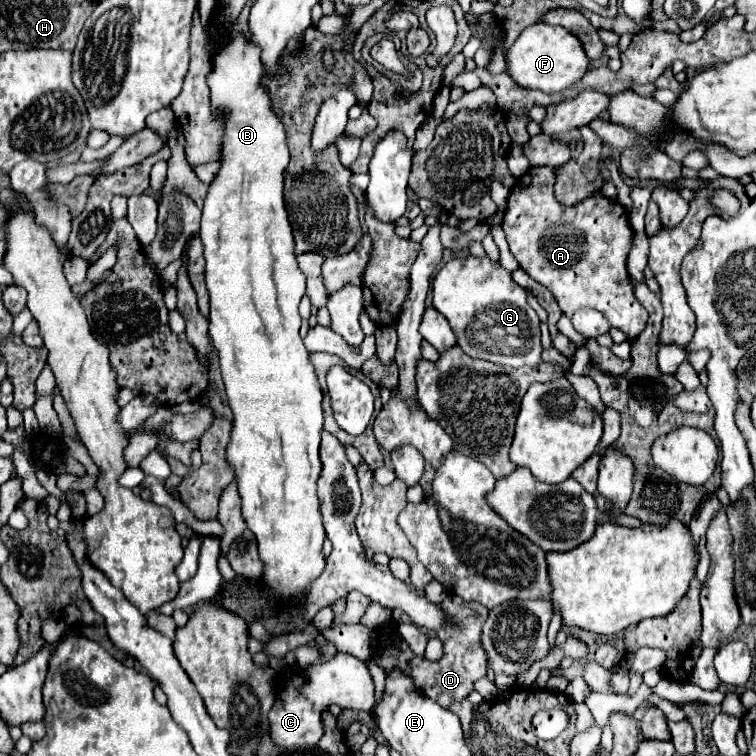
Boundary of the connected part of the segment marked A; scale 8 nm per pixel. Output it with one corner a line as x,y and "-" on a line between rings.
532,167
528,169
516,185
510,189
508,195
508,207
504,213
502,227
506,231
506,239
510,245
510,253
518,259
518,265
540,285
552,291
556,297
562,313
568,317
574,315
580,307
592,307
600,311
612,327
618,327
628,335
638,335
648,321
648,311
638,303
634,295
634,285
630,281
626,263
634,241
634,231
628,223
626,209
600,193
592,193
584,201
566,207
556,201
554,197
554,183
556,183
556,167

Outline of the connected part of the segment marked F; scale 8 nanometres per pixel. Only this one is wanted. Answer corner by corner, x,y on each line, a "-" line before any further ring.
536,23
520,33
516,43
506,55
510,77
526,89
538,89
544,93
560,93
572,87
588,71
590,59
584,51
584,45
576,35
564,27
552,27
548,23

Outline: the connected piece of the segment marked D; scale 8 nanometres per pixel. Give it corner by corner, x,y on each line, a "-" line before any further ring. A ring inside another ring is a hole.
448,595
442,601
442,611
452,621
448,621
444,627
440,627
436,631
436,635
444,643
444,657
440,661
428,663
426,659
416,657
404,640
398,648
390,647
386,651
374,653
374,661
384,671
392,671
394,667
404,669
404,673
414,677
416,687
424,689
424,693
430,699
434,699
436,703
440,703
442,707
448,707
450,701
466,699
466,695
472,691
472,683
486,675
486,651
480,641
480,635
482,635
485,621
488,619
488,609
480,603
465,602
457,595

